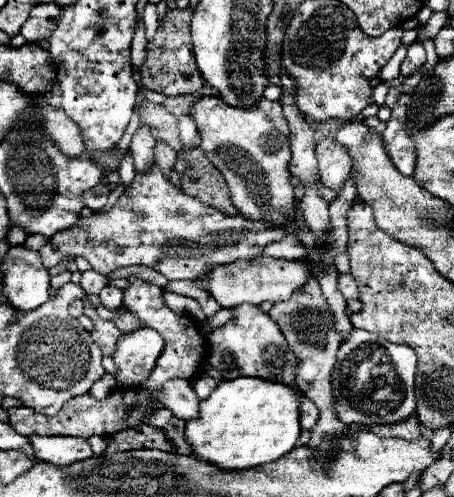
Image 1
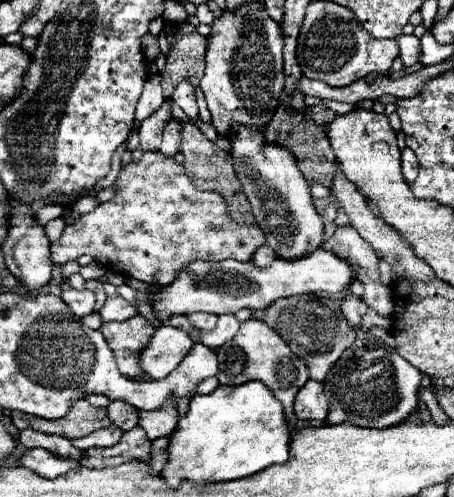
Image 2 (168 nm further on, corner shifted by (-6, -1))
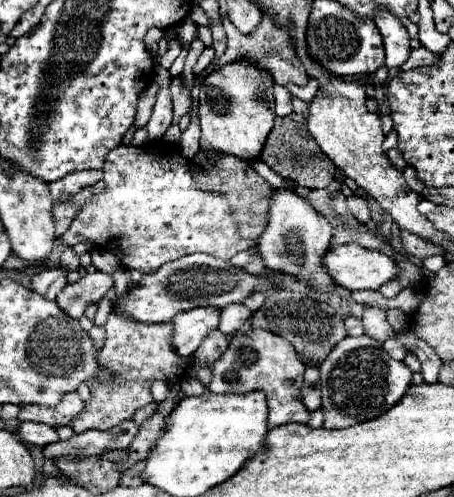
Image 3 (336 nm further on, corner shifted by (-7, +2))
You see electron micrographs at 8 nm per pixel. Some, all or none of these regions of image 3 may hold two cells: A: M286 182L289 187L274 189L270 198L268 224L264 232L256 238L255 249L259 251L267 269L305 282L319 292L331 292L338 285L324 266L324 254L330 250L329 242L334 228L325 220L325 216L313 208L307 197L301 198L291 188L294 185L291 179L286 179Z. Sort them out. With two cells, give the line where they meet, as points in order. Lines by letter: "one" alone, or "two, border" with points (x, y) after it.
A: one

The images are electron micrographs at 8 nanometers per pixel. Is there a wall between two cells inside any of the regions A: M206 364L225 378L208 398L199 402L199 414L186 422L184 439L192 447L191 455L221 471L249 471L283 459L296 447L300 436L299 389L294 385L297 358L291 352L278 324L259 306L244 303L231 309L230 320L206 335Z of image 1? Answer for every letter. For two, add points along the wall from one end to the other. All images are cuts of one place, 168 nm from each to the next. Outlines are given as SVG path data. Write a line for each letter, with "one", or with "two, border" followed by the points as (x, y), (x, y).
A: two, border (225, 380), (240, 376), (255, 376), (293, 385)

